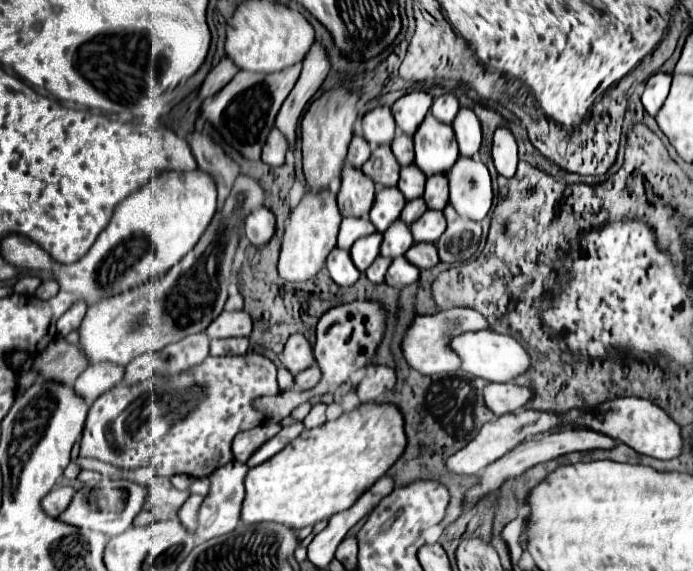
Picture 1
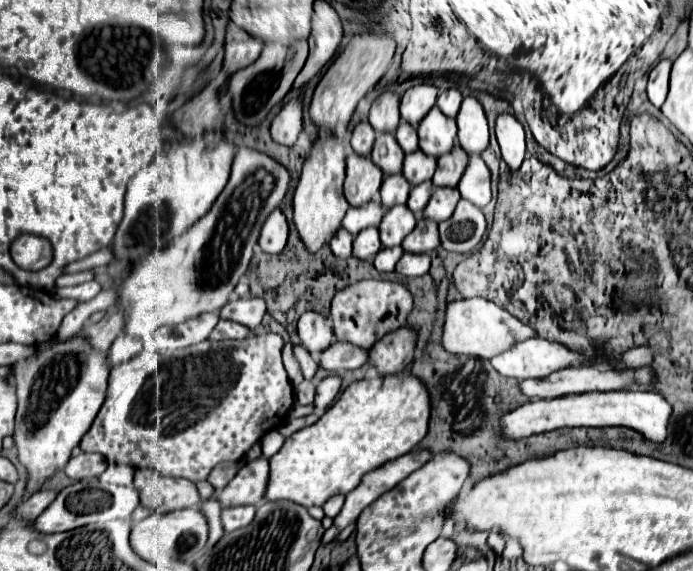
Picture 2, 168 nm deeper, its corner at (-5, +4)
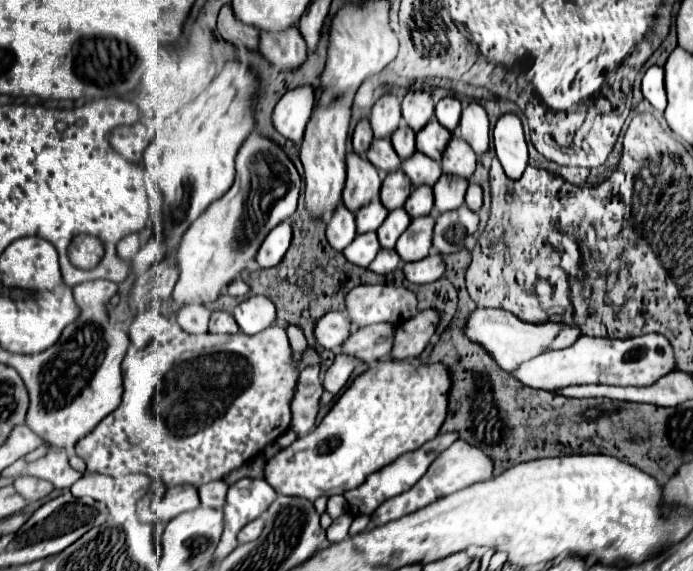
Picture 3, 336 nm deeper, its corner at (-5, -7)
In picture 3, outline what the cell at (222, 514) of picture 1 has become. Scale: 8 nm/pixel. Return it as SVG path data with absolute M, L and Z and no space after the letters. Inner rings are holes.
M256 518L256 520L248 522L248 524L238 532L238 542L252 542L252 540L256 540L256 538L260 536L262 528L264 528L264 520L262 520L262 518Z

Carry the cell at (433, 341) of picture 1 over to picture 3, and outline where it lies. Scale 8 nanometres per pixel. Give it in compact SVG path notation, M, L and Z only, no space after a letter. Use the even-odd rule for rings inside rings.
M476 308L464 326L464 336L478 344L502 370L512 372L522 362L546 352L546 350L560 350L566 346L572 346L580 332L578 328L566 328L564 324L526 324L518 320L514 314L506 310L494 310L494 308Z

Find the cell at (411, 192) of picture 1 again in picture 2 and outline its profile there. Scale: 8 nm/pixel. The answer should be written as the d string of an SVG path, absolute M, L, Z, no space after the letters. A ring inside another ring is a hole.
M420 149L406 155L406 159L404 159L402 175L410 181L410 185L418 185L418 183L432 179L434 171L436 171L436 159L422 153Z

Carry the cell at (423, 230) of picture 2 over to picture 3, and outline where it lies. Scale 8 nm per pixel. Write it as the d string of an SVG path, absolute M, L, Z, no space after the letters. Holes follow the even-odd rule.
M424 216L418 220L412 220L410 228L398 238L396 252L404 262L416 262L430 254L432 246L432 230L434 230L434 218Z

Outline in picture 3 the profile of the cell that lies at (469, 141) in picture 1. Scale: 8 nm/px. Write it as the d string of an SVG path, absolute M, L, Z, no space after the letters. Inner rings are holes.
M472 102L462 110L462 118L456 128L456 136L460 136L464 142L468 142L470 148L478 156L488 152L488 148L490 148L488 116L478 102Z

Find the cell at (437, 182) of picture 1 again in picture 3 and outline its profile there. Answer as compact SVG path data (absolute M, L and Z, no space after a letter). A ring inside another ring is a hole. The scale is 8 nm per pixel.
M452 136L442 158L442 172L468 180L474 174L474 170L476 170L474 150L464 140L458 140L456 136Z

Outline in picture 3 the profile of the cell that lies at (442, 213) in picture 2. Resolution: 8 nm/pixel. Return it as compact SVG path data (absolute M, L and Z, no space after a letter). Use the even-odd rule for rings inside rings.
M440 176L438 184L434 184L434 212L450 212L464 204L464 192L468 188L468 180L458 180L458 176Z

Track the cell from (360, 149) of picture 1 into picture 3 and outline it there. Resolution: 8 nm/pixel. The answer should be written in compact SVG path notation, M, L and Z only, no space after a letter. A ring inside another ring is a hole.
M364 118L364 120L358 122L358 126L356 126L354 134L352 134L352 146L354 146L354 152L356 152L358 156L364 158L366 152L368 152L368 148L370 148L370 144L372 144L372 140L374 140L372 128L370 128L368 120Z

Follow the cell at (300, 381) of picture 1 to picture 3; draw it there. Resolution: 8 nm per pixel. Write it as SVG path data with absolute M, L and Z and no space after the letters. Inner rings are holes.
M372 324L370 328L360 328L350 334L350 338L342 344L340 354L352 356L364 364L374 364L386 360L390 354L390 344L394 336L392 324Z

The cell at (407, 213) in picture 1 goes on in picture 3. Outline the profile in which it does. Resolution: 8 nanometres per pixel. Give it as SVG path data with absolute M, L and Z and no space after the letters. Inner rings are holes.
M430 186L414 188L412 194L410 194L410 198L404 204L404 210L408 212L410 218L428 216L432 212L432 188Z

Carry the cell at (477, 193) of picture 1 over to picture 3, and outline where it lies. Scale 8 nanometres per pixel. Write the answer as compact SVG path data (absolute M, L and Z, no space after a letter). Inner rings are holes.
M470 182L468 184L468 190L466 190L466 206L474 212L480 210L482 206L482 188L476 184L476 182Z

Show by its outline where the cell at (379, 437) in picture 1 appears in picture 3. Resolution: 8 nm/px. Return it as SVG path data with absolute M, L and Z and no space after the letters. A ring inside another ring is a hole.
M396 360L378 362L374 368L360 374L346 388L346 392L336 400L332 410L310 434L306 434L304 438L296 438L288 448L280 450L274 458L266 462L264 480L270 486L274 486L274 490L282 496L298 496L310 502L314 502L320 496L330 498L358 488L372 472L392 464L406 452L418 450L422 444L426 444L438 434L442 420L446 418L448 390L450 378L446 376L446 368L442 368L442 364L412 366L410 362Z

